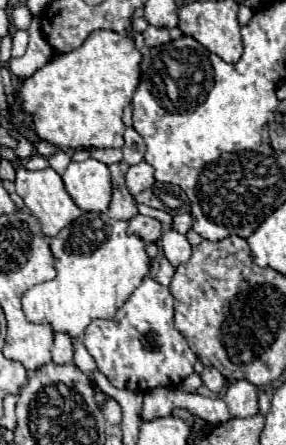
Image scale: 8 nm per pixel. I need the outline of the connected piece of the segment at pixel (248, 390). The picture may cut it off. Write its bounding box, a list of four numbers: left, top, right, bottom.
[223,381,259,419]

